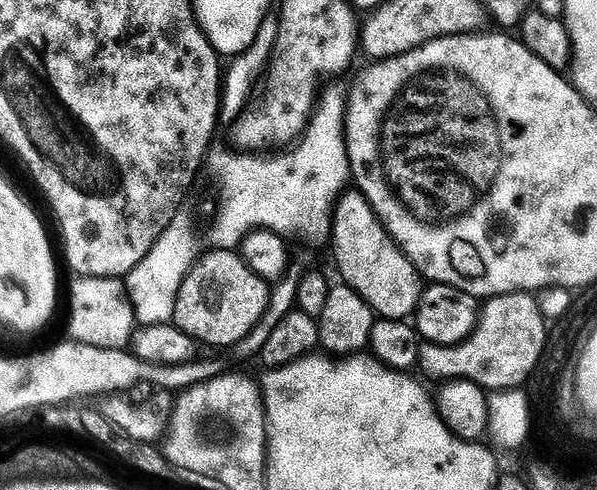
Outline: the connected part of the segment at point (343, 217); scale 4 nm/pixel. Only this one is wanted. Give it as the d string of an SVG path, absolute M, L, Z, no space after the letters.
M346 192L336 207L331 250L337 256L340 280L350 285L378 318L404 321L416 314L423 296L423 274L400 245L389 236L385 224L369 204L364 192Z

